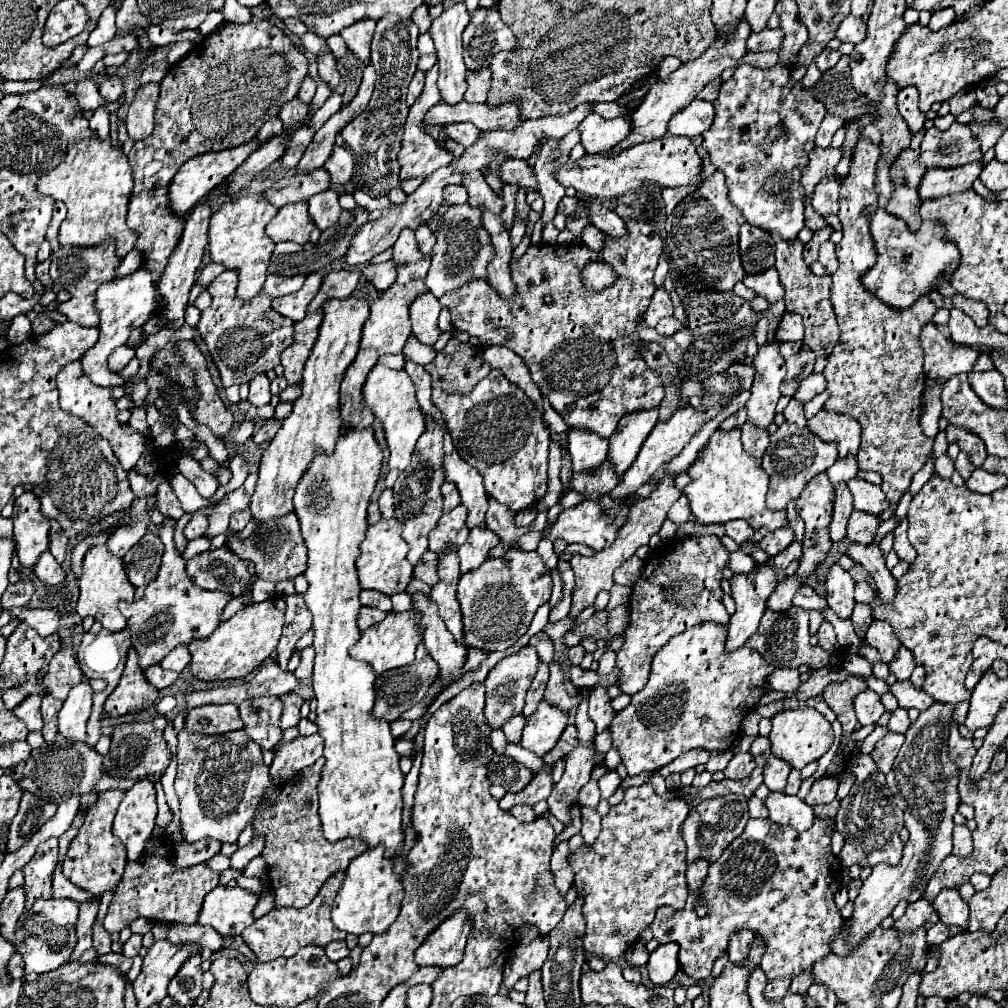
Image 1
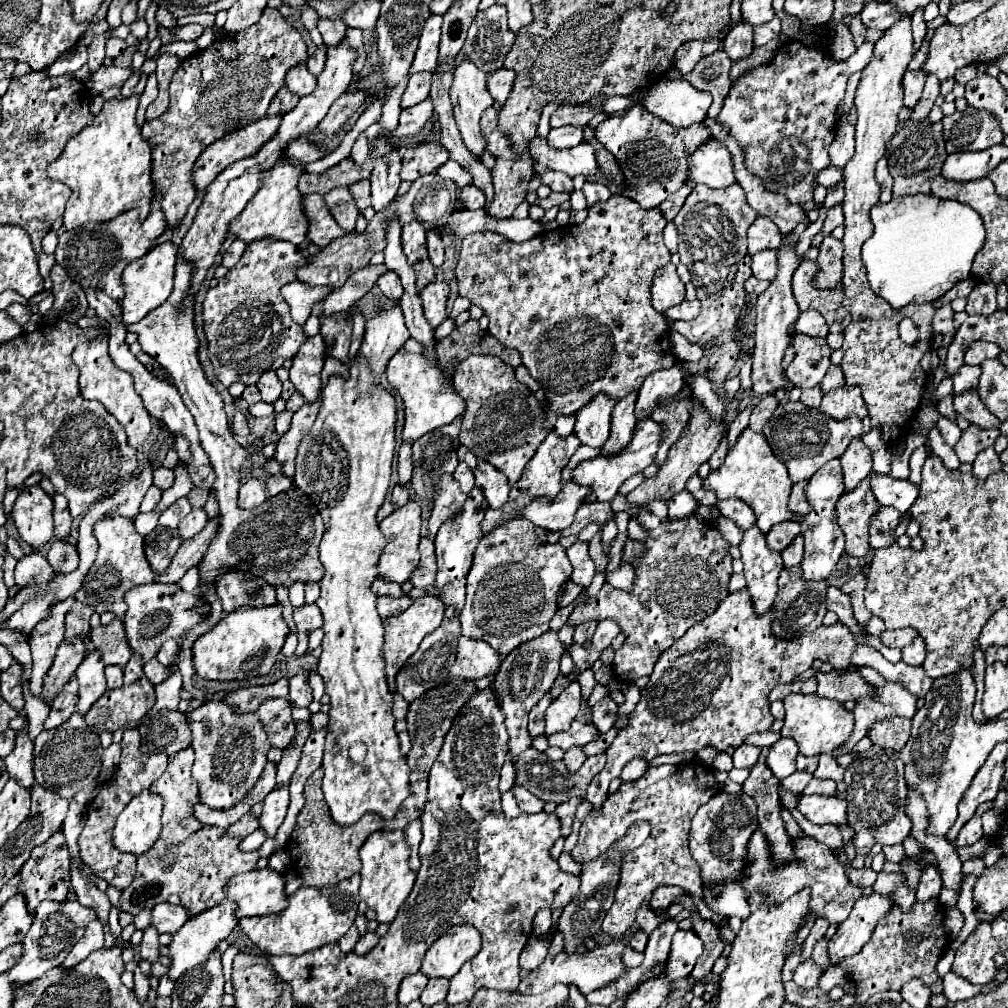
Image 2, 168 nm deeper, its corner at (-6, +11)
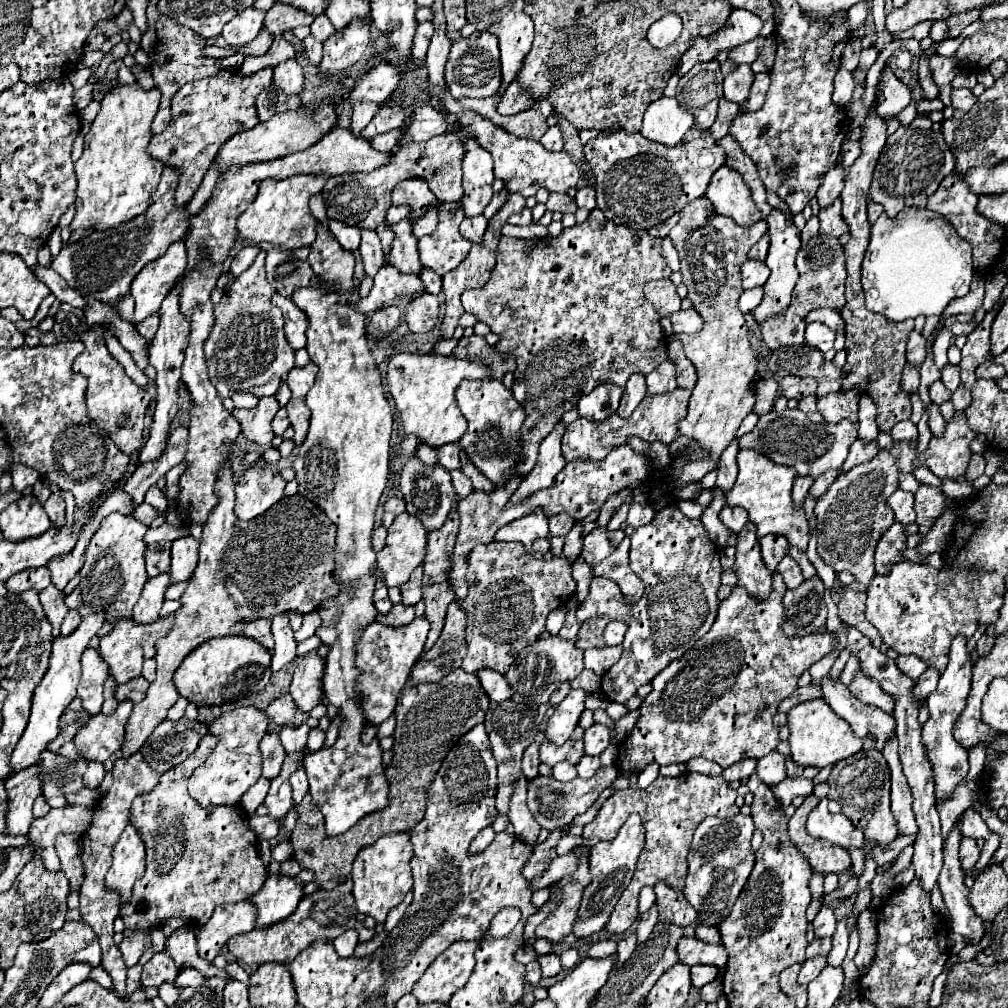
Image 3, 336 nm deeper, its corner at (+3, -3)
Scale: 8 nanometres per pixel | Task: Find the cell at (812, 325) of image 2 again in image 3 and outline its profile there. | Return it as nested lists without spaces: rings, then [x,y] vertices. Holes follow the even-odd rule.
[[[812,322],[812,324],[806,326],[806,340],[804,342],[808,342],[810,346],[816,346],[820,352],[832,350],[834,348],[834,338],[836,338],[836,334],[820,322]]]

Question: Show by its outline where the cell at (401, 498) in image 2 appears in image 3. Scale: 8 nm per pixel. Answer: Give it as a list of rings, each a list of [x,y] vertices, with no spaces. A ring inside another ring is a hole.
[[[388,496],[386,504],[384,504],[382,526],[384,526],[384,528],[390,528],[390,524],[394,522],[394,518],[396,518],[398,514],[402,514],[402,512],[406,512],[406,502],[404,502],[402,498],[398,498],[398,496]]]

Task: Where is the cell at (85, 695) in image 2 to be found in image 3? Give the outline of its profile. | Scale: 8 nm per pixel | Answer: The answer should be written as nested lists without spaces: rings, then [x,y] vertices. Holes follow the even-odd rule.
[[[86,648],[82,654],[82,678],[78,684],[78,696],[84,702],[84,710],[98,714],[104,702],[104,682],[108,678],[108,666],[100,662],[100,654],[94,648]]]

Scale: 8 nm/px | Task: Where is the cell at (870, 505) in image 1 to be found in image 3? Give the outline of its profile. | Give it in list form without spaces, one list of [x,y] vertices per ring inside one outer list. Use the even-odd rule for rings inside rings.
[[[896,490],[890,498],[888,498],[888,506],[894,510],[896,520],[906,524],[912,524],[916,520],[916,512],[914,512],[914,494],[912,492],[904,492],[904,490]]]

